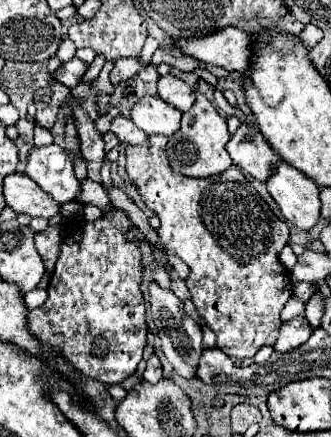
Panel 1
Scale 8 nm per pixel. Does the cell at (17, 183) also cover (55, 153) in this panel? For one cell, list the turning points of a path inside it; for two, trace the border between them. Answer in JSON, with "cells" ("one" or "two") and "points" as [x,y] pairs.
{"cells":"two","points":[[26,173],[46,194],[49,194],[61,205]]}

